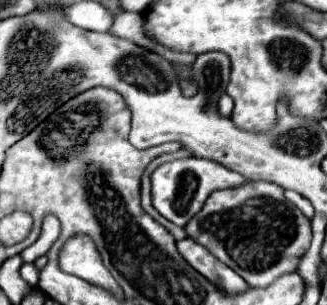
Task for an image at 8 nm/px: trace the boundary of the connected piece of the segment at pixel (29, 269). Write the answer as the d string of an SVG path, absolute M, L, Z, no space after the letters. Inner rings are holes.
M23 264L23 266L21 266L21 276L23 276L23 280L25 280L27 284L31 284L31 286L37 286L39 272L37 272L37 268L35 268L33 264Z

